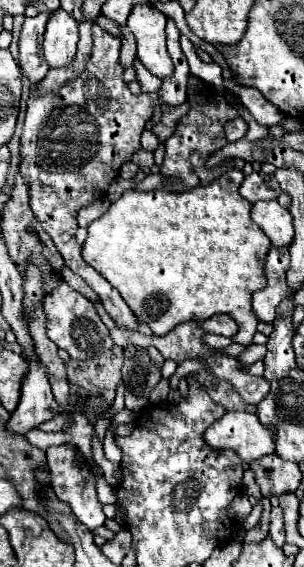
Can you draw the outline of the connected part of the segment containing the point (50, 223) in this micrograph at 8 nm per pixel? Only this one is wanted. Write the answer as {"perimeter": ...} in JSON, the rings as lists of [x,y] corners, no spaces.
{"perimeter":[[[168,18],[167,50],[175,67],[175,75],[171,79],[164,79],[156,92],[133,95],[123,81],[123,67],[119,63],[121,41],[95,25],[93,53],[83,75],[67,83],[67,87],[63,87],[63,91],[55,95],[29,99],[21,135],[21,173],[29,181],[31,209],[35,217],[53,239],[55,247],[65,259],[65,265],[73,273],[83,277],[85,283],[99,295],[105,311],[111,315],[117,327],[131,333],[137,331],[137,319],[133,311],[121,299],[119,291],[115,291],[115,287],[111,287],[111,283],[107,283],[107,279],[99,275],[99,271],[95,271],[91,265],[87,265],[81,257],[81,245],[77,245],[75,241],[77,213],[81,207],[101,199],[107,193],[111,181],[117,177],[119,167],[131,161],[131,155],[139,149],[139,137],[145,129],[145,123],[153,115],[153,107],[163,103],[177,107],[185,103],[189,65],[181,51],[179,37],[181,33],[175,21]]]}

